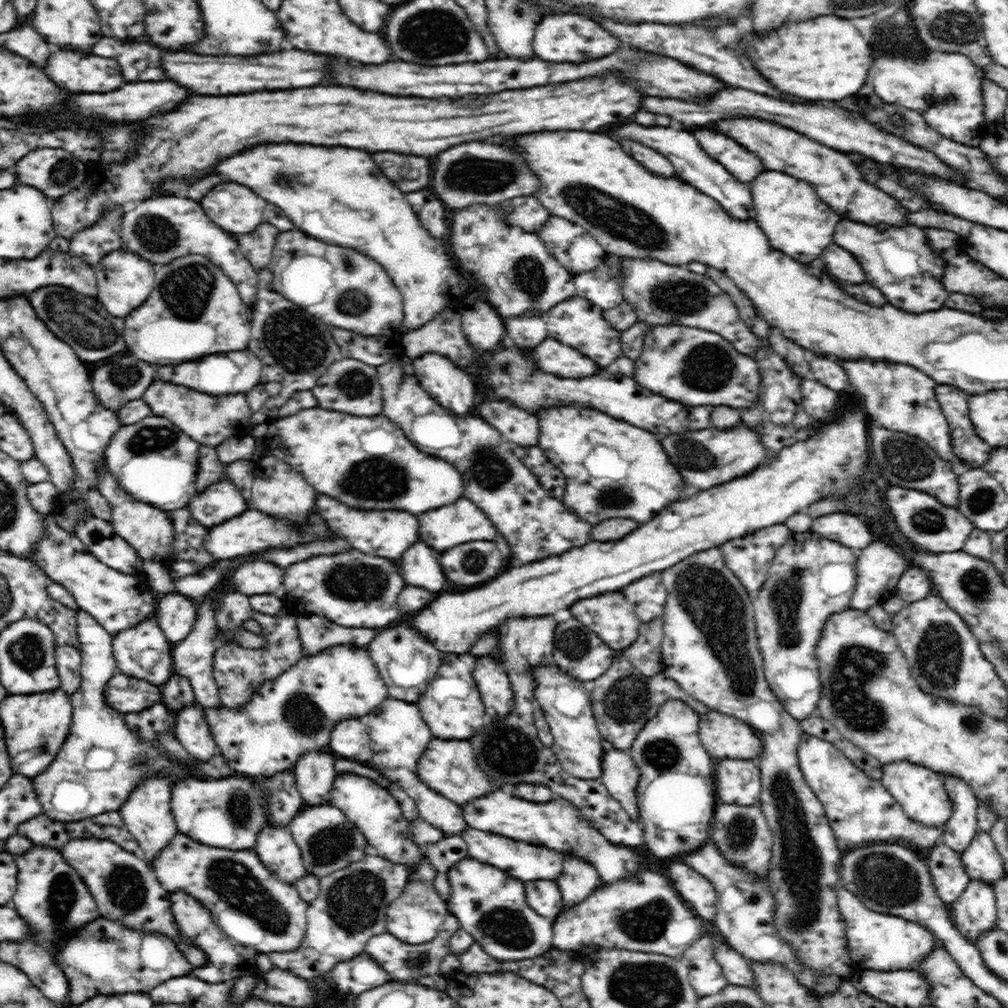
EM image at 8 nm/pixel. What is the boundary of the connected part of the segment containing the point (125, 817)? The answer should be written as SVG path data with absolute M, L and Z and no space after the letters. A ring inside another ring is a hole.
M147 777L134 790L123 808L118 810L122 824L134 836L138 847L144 851L145 857L149 860L157 859L179 833L173 816L171 792L170 781L166 780L166 777Z

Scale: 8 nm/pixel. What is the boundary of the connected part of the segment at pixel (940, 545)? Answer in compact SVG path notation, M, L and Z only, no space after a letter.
M890 488L884 496L887 508L894 512L894 522L898 529L909 537L914 544L922 545L922 549L930 552L956 552L962 550L970 532L975 528L974 523L966 517L959 507L950 507L940 503L934 495L920 489Z

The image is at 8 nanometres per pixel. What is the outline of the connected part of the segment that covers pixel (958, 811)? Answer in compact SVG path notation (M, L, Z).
M950 777L945 779L947 794L953 802L953 816L942 832L941 841L956 853L964 853L975 840L978 828L979 800L966 782Z

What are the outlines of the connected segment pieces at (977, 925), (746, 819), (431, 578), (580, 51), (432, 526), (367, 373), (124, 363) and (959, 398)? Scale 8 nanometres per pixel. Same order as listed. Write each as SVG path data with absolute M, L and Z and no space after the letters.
M970 880L966 890L951 902L952 922L959 934L977 944L982 932L998 928L995 892L992 884Z
M720 804L711 822L710 837L710 842L721 850L727 860L741 864L746 871L754 872L758 877L768 876L773 854L773 836L759 806L754 808L754 805Z
M418 540L414 546L410 546L402 558L400 558L400 568L402 568L402 578L406 584L422 586L426 590L440 590L446 582L442 566L438 564L440 554L434 552L430 546L426 546L422 540Z
M573 12L543 16L534 32L533 42L534 56L550 62L599 59L613 53L620 44L623 44L592 19Z
M462 497L458 500L458 504L448 504L430 512L419 514L418 522L420 522L420 536L426 536L426 540L430 540L430 546L438 552L444 552L457 544L464 544L466 541L487 540L494 541L496 534L499 532L491 522L487 514L474 504L474 501Z
M358 360L334 362L318 380L318 388L312 388L318 407L350 412L354 416L378 416L383 414L383 394L377 376L377 368Z
M120 358L92 374L92 386L102 406L118 411L126 402L140 398L154 382L150 364L136 358Z
M937 384L936 393L940 408L950 427L951 452L953 452L958 459L961 459L962 463L965 463L968 468L983 469L986 462L990 460L990 454L992 454L992 450L995 448L991 448L985 440L979 436L977 430L974 429L974 423L970 420L968 410L970 395L958 387L942 384Z

